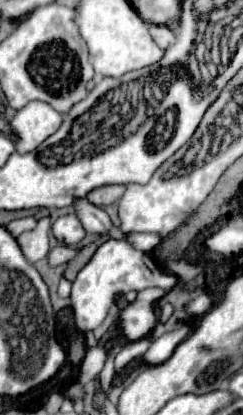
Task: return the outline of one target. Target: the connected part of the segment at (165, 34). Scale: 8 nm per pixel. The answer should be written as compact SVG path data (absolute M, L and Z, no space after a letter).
M149 26L149 34L151 34L151 38L157 42L157 46L161 46L163 50L175 40L175 34L167 28L167 26Z

